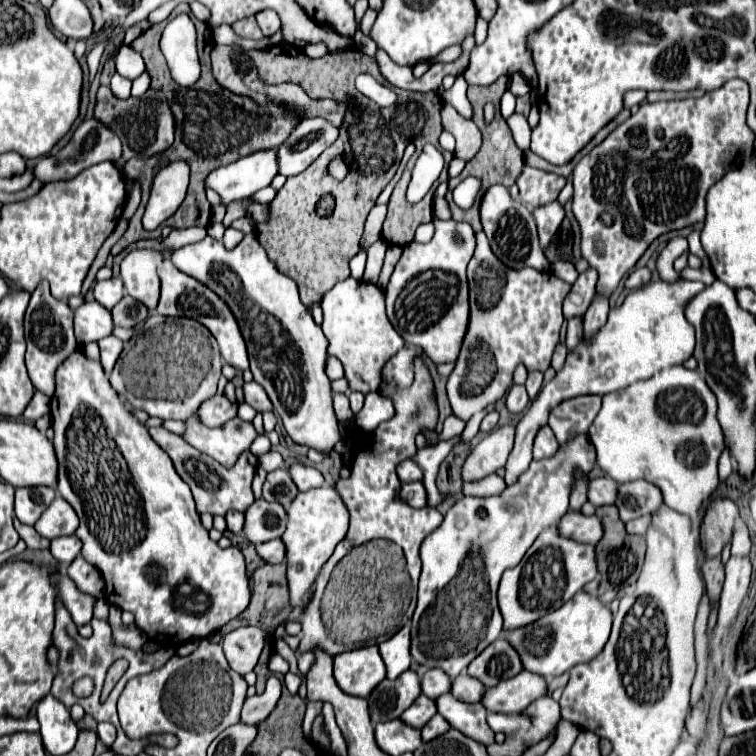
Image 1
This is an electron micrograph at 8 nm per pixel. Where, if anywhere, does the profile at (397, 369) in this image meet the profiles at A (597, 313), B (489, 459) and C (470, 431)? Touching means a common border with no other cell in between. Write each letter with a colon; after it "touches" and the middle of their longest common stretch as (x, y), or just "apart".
A: apart
B: apart
C: apart

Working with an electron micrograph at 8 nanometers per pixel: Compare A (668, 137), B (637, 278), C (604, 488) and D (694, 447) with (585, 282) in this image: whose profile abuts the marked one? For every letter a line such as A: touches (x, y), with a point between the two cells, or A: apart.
A: touches (597, 278)
B: apart
C: apart
D: apart

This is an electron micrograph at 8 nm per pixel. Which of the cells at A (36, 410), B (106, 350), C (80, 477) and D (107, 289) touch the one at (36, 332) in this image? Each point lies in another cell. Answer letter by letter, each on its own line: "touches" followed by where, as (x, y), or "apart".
A: touches (43, 393)
B: apart
C: touches (56, 369)
D: apart

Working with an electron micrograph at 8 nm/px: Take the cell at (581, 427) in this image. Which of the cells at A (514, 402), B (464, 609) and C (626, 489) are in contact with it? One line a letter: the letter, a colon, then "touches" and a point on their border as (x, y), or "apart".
A: apart
B: touches (573, 438)
C: apart

